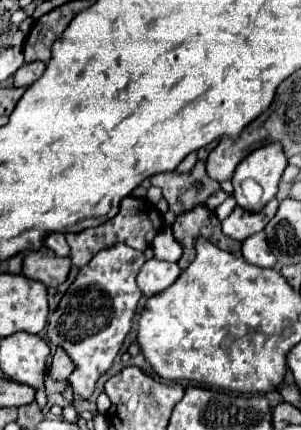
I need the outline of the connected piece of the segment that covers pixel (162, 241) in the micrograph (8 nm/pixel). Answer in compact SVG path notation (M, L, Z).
M163 226L163 228L157 232L157 236L155 236L153 242L151 242L151 248L153 248L153 252L155 252L155 256L157 256L159 260L177 262L177 260L181 258L181 246L177 246L177 242L175 242L175 238L173 238L173 232L171 232L167 226Z

